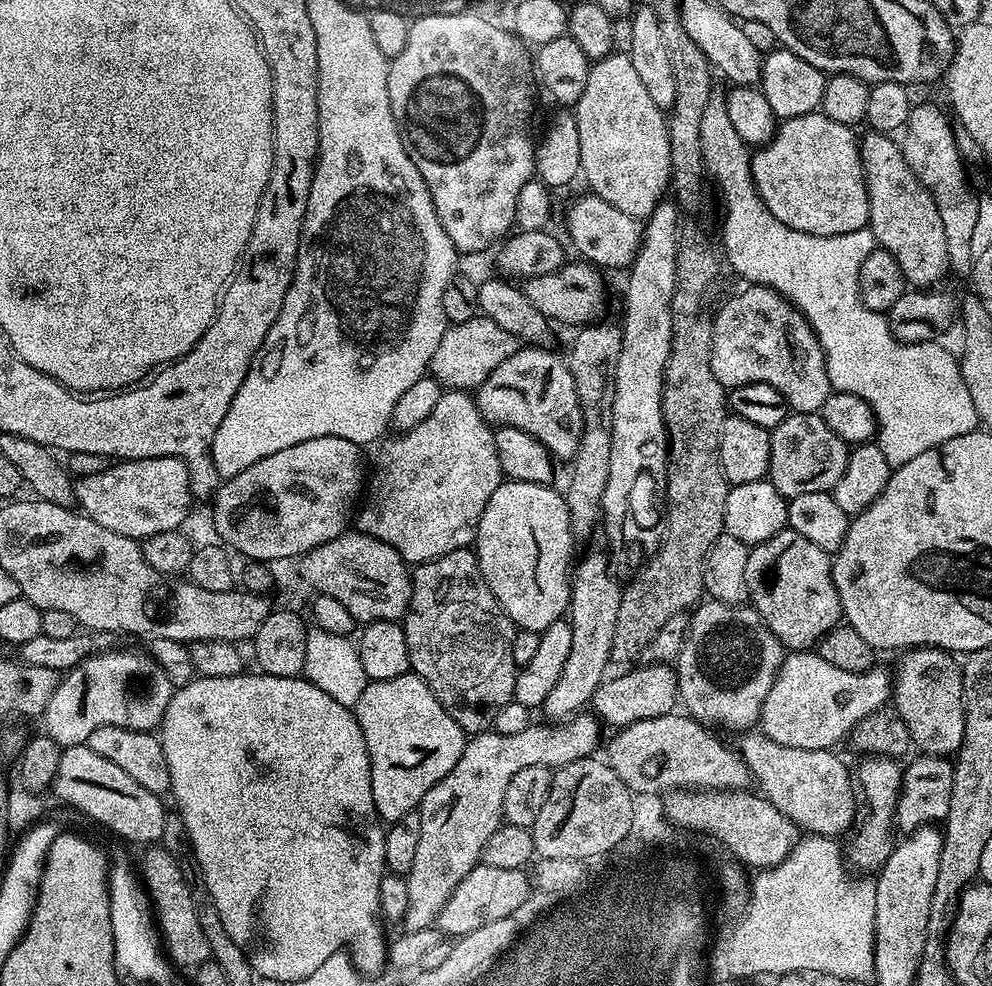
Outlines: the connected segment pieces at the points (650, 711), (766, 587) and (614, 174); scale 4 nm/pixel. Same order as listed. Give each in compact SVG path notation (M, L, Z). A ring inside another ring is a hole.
M647 662L641 668L632 668L621 676L605 679L592 695L591 711L612 730L625 728L646 718L658 718L673 711L678 704L676 669L672 664Z
M785 530L766 538L766 542L753 544L748 550L746 562L746 582L751 607L756 609L762 622L776 635L785 649L808 650L824 637L832 628L841 623L840 599L832 577L832 560L814 542L802 538L802 534Z
M613 54L592 64L586 90L574 105L574 115L578 126L582 180L592 187L589 188L591 195L610 202L610 206L623 210L625 214L641 218L651 216L654 206L665 199L672 183L668 120L650 98L628 54Z

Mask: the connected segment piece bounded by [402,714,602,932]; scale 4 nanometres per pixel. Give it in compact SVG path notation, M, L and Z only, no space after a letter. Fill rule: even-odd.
M577 714L563 722L532 722L520 734L500 734L493 730L477 732L465 743L462 758L458 758L458 766L442 778L422 798L418 809L422 818L422 835L418 837L418 851L414 853L414 866L408 871L407 881L410 886L410 906L406 906L406 914L402 921L403 931L413 932L435 925L436 915L446 906L446 898L454 894L454 890L470 870L480 863L482 846L486 846L490 834L498 830L504 818L502 801L506 798L506 786L510 786L510 778L518 774L526 766L547 764L559 766L581 760L595 753L600 744L600 728L602 724L595 715Z

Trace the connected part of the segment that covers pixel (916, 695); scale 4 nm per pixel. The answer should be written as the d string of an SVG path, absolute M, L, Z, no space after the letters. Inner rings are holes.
M909 648L900 660L900 677L897 675L892 689L891 707L909 731L911 743L926 756L955 757L962 746L966 730L964 721L964 674L957 657L942 648Z

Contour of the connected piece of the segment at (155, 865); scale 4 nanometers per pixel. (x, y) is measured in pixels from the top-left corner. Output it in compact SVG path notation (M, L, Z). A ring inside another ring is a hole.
M162 846L147 849L142 864L142 879L146 885L149 901L154 909L154 919L162 937L166 955L177 969L195 970L207 962L212 951L206 942L206 934L202 934L202 925L198 922L198 914L194 910L194 898L190 880L184 877L181 861L169 854Z

